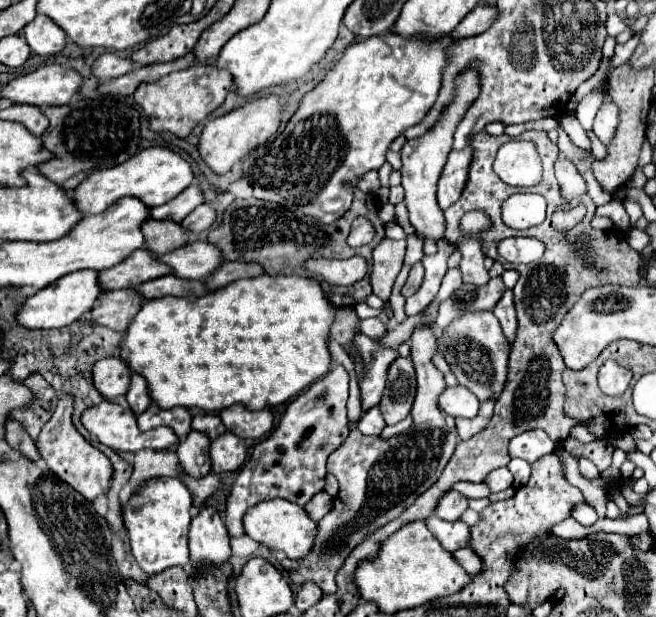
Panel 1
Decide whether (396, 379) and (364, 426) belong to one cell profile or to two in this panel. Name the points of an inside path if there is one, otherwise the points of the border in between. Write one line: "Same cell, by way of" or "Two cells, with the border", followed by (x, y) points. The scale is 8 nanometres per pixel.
Two cells, with the border (378, 405), (380, 407), (383, 419), (385, 420), (386, 426)

